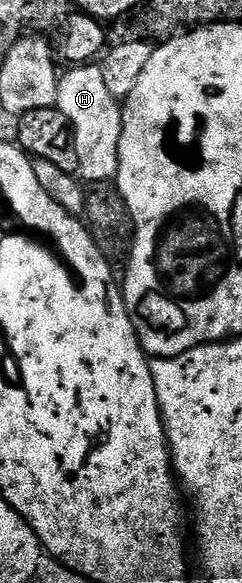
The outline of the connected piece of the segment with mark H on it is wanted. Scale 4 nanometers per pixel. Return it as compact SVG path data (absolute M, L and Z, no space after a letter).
M95 62L84 63L84 68L75 68L68 76L64 75L60 79L55 102L59 112L65 114L65 118L71 123L75 134L78 175L87 182L114 181L119 175L123 113L117 103L117 97L109 94L109 86L105 86L102 67L93 63Z

